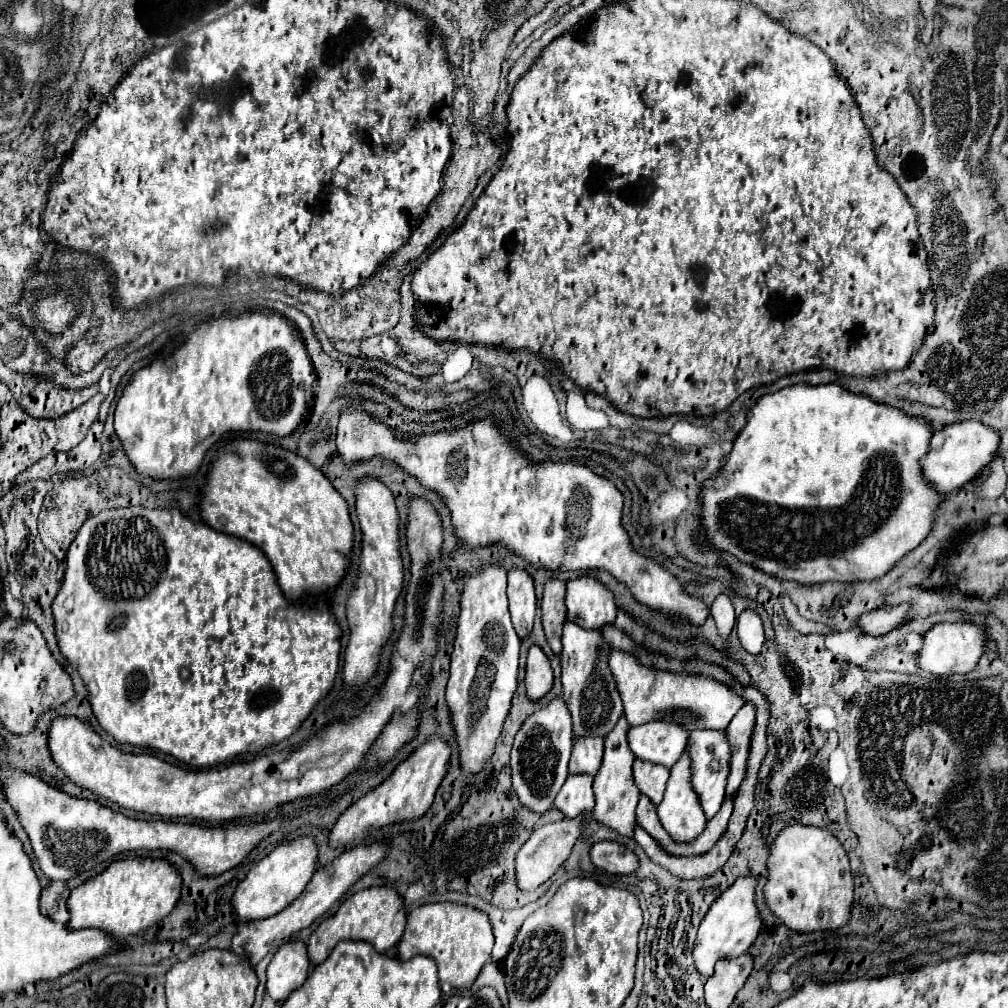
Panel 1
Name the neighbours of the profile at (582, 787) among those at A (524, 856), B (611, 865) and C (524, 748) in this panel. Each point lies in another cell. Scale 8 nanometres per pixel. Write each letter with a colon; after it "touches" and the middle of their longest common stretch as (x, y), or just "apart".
A: touches (576, 816)
B: apart
C: touches (559, 789)

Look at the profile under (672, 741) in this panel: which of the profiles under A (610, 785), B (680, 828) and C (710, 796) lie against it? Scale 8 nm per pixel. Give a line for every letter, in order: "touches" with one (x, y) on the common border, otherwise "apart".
A: touches (628, 744)
B: touches (679, 759)
C: touches (686, 741)

